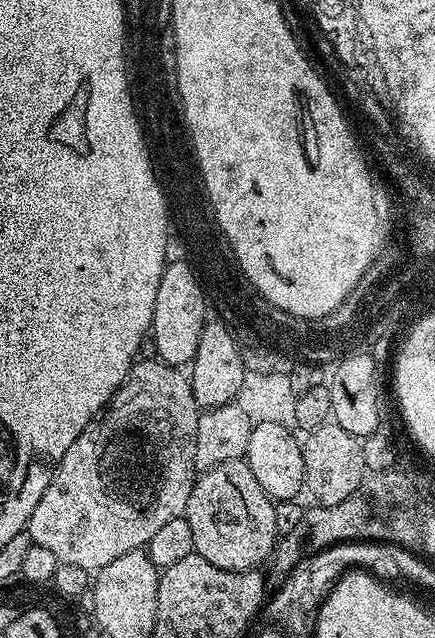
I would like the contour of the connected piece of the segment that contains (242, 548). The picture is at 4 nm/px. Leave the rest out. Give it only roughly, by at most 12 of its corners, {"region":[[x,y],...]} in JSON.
{"region":[[245,459],[194,481],[195,553],[226,571],[263,565],[277,507]]}

